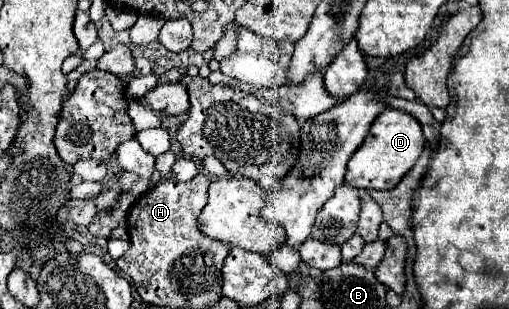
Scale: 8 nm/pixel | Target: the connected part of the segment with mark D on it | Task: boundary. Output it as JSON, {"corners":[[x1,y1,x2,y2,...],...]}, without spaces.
{"corners":[[385,109,369,129,363,145,353,153,347,163,345,181,357,189,393,189,401,177,415,165,425,149,425,137,421,125,409,113,397,109]]}

